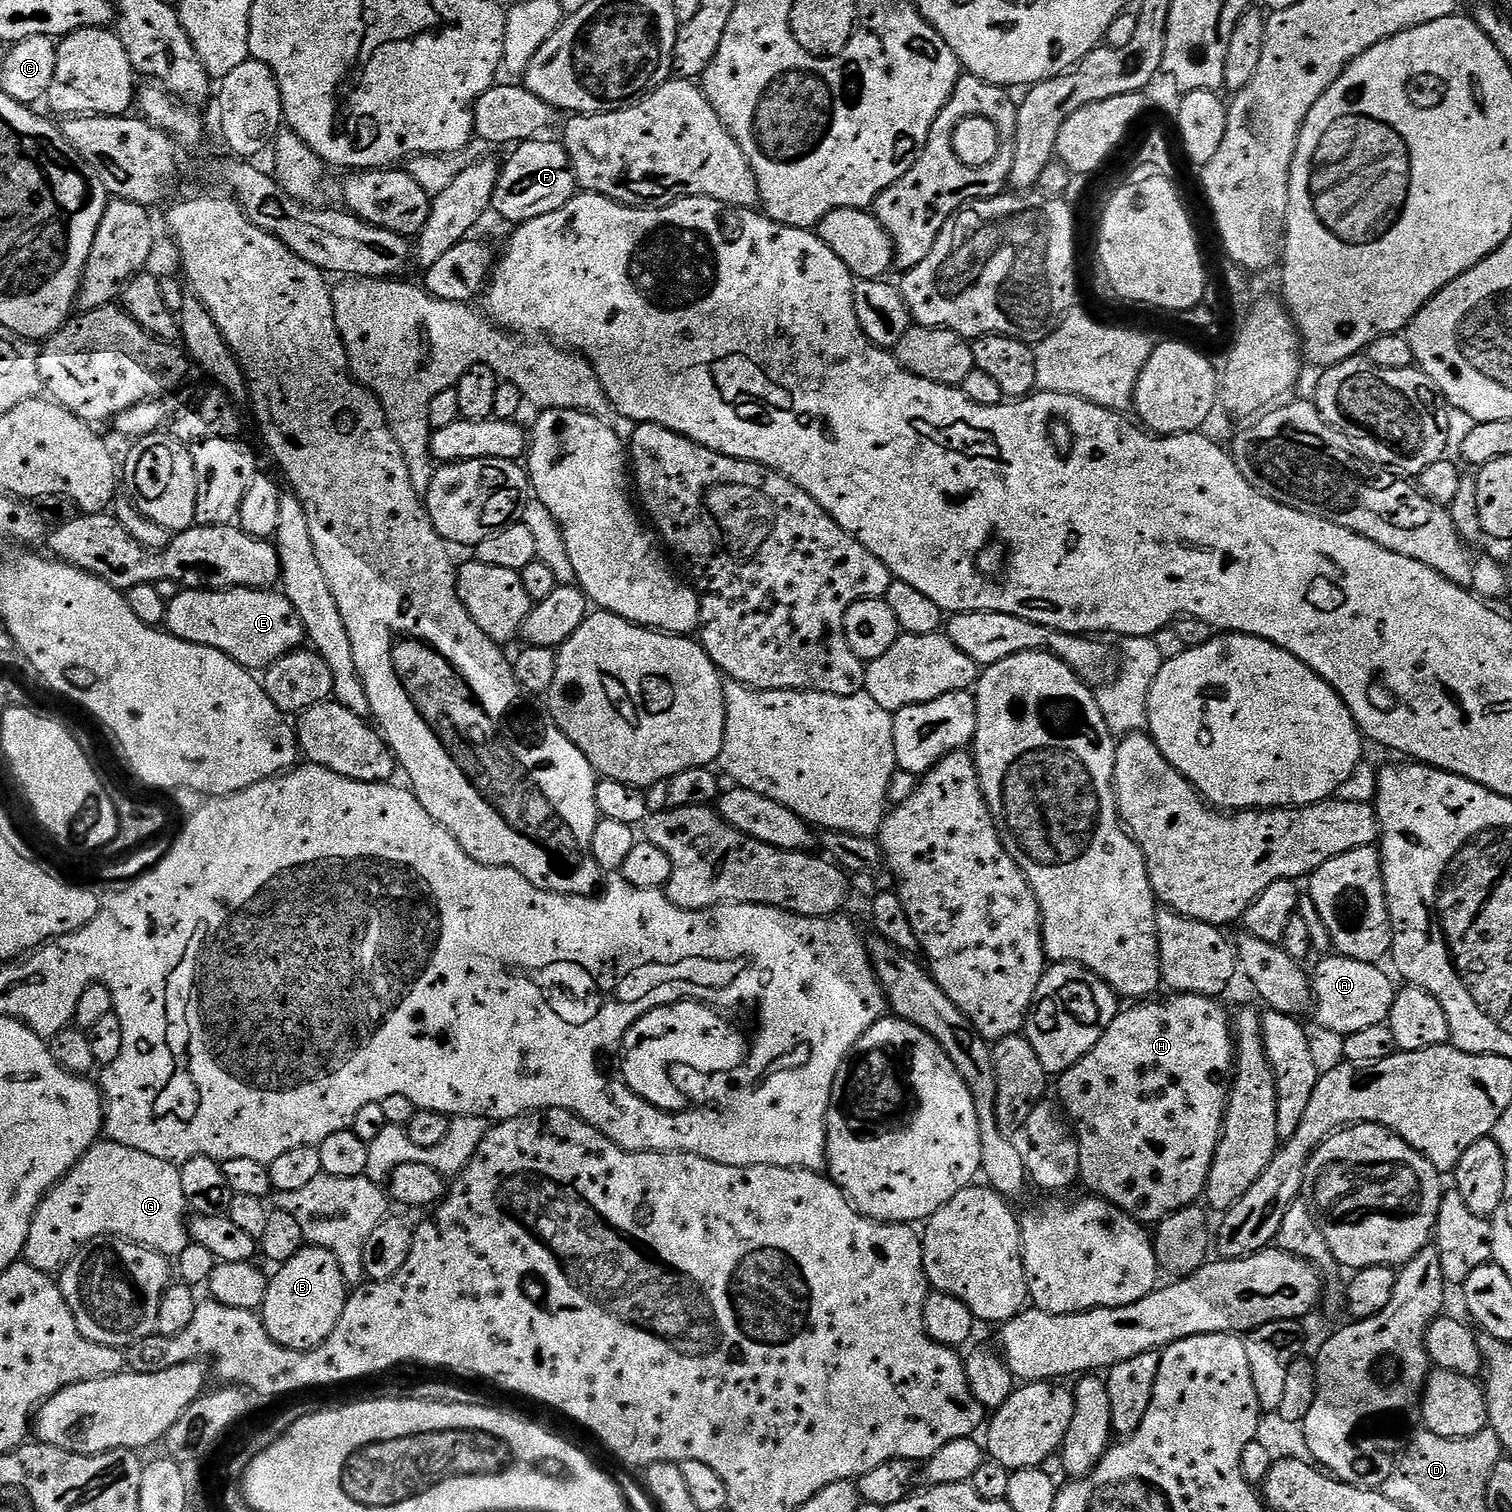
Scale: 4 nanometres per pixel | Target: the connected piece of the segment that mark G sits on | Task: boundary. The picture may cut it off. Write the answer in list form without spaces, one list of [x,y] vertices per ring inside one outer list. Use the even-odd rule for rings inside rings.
[[[104,1138],[44,1197],[30,1222],[30,1238],[26,1238],[22,1260],[23,1263],[34,1266],[34,1270],[56,1274],[70,1263],[85,1244],[99,1236],[132,1240],[135,1244],[152,1248],[169,1258],[179,1258],[182,1250],[186,1250],[190,1243],[189,1223],[190,1209],[186,1194],[182,1194],[179,1167],[168,1160],[154,1158],[154,1154],[146,1154],[137,1148],[122,1146]]]

